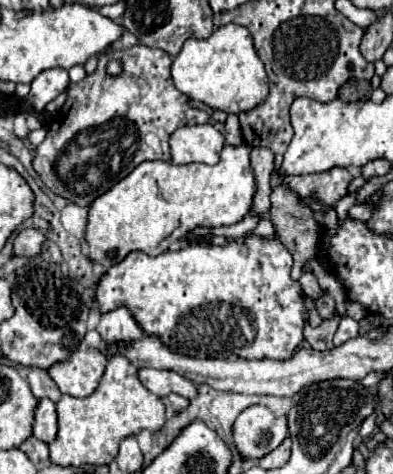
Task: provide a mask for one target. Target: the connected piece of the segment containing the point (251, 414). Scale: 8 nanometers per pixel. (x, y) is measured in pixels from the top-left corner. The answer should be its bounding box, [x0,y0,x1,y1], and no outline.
[234,404,288,458]

